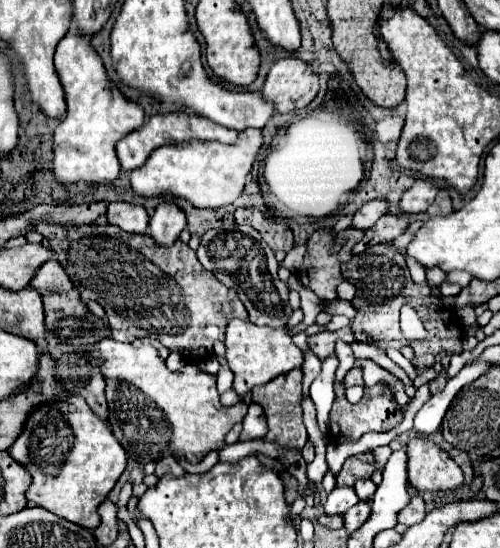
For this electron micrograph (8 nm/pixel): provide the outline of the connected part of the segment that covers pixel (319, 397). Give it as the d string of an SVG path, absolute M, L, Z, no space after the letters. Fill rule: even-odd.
M328 355L324 361L322 361L322 371L320 375L312 381L310 385L310 397L316 405L316 411L318 411L318 427L322 431L322 435L328 435L328 441L330 441L330 433L328 433L328 413L330 413L330 407L334 403L334 373L338 369L338 357L336 355Z

